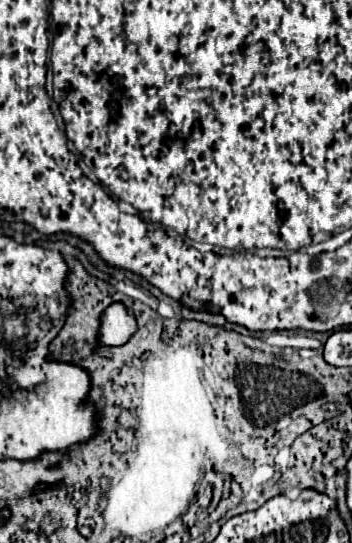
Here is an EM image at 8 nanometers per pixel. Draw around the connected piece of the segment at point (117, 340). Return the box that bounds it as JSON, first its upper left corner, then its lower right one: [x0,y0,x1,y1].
[97,302,137,346]

